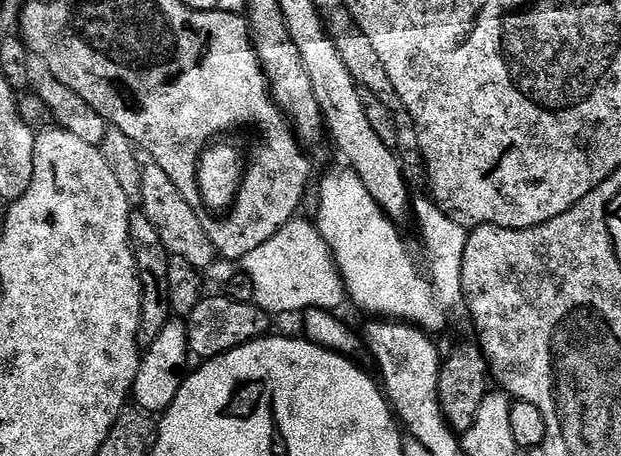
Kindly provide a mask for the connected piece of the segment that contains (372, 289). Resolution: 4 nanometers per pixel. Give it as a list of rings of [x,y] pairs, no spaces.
[[[349,169],[334,171],[322,183],[322,192],[318,195],[318,219],[316,226],[318,232],[324,237],[328,249],[333,251],[334,260],[338,266],[338,272],[342,274],[342,280],[346,286],[346,294],[351,304],[355,303],[362,311],[367,311],[370,317],[381,317],[391,321],[411,323],[421,327],[427,333],[442,331],[450,314],[457,307],[463,306],[462,298],[462,266],[464,265],[464,245],[466,244],[467,228],[461,227],[458,223],[445,215],[437,203],[429,198],[422,199],[413,204],[412,211],[418,214],[418,227],[422,230],[422,243],[426,246],[426,259],[434,270],[434,280],[425,279],[418,272],[402,235],[397,231],[395,220],[388,218],[376,205],[372,193],[364,189],[364,183],[360,177]]]

